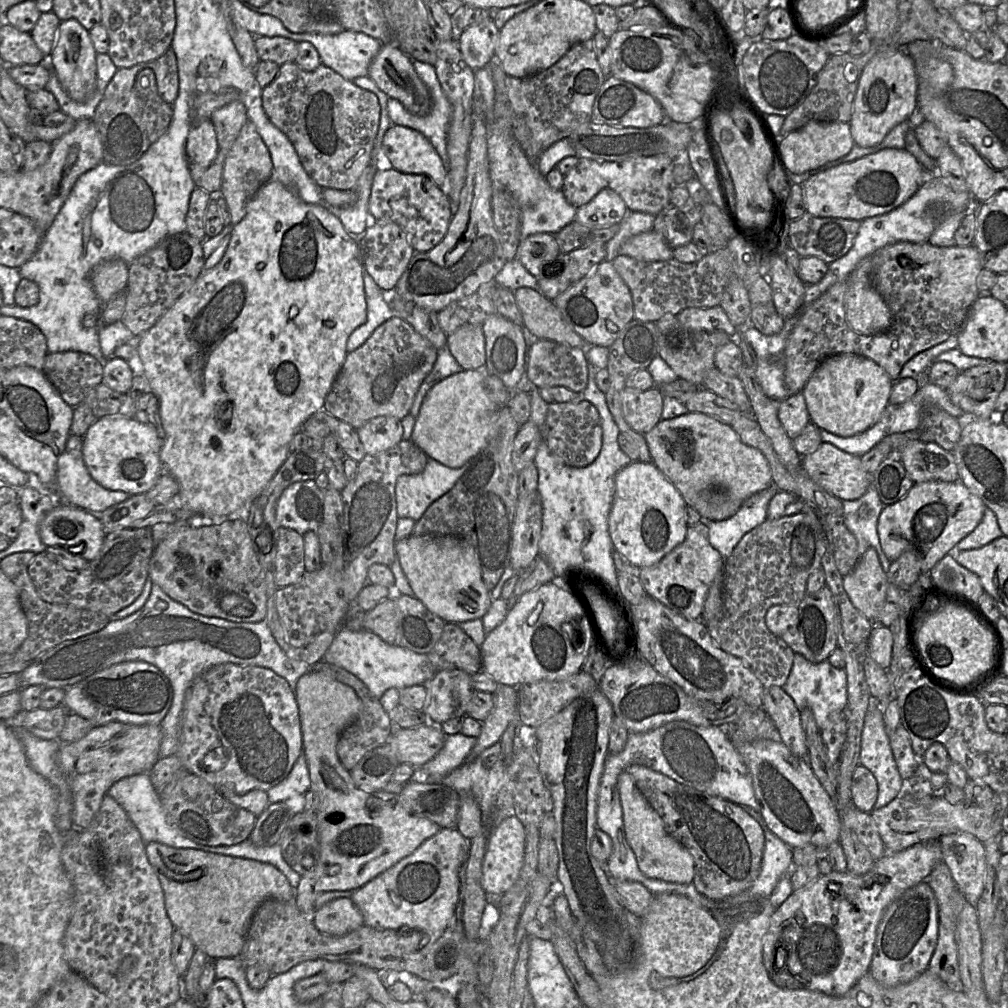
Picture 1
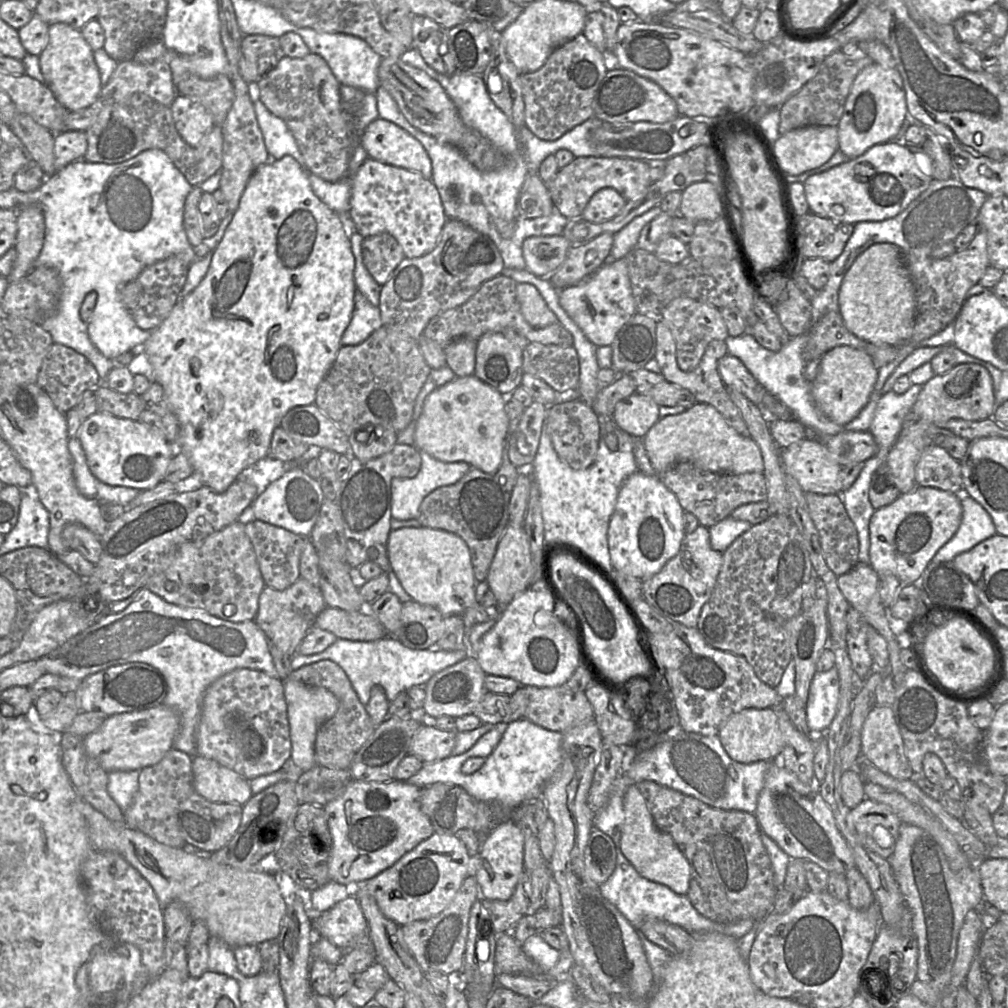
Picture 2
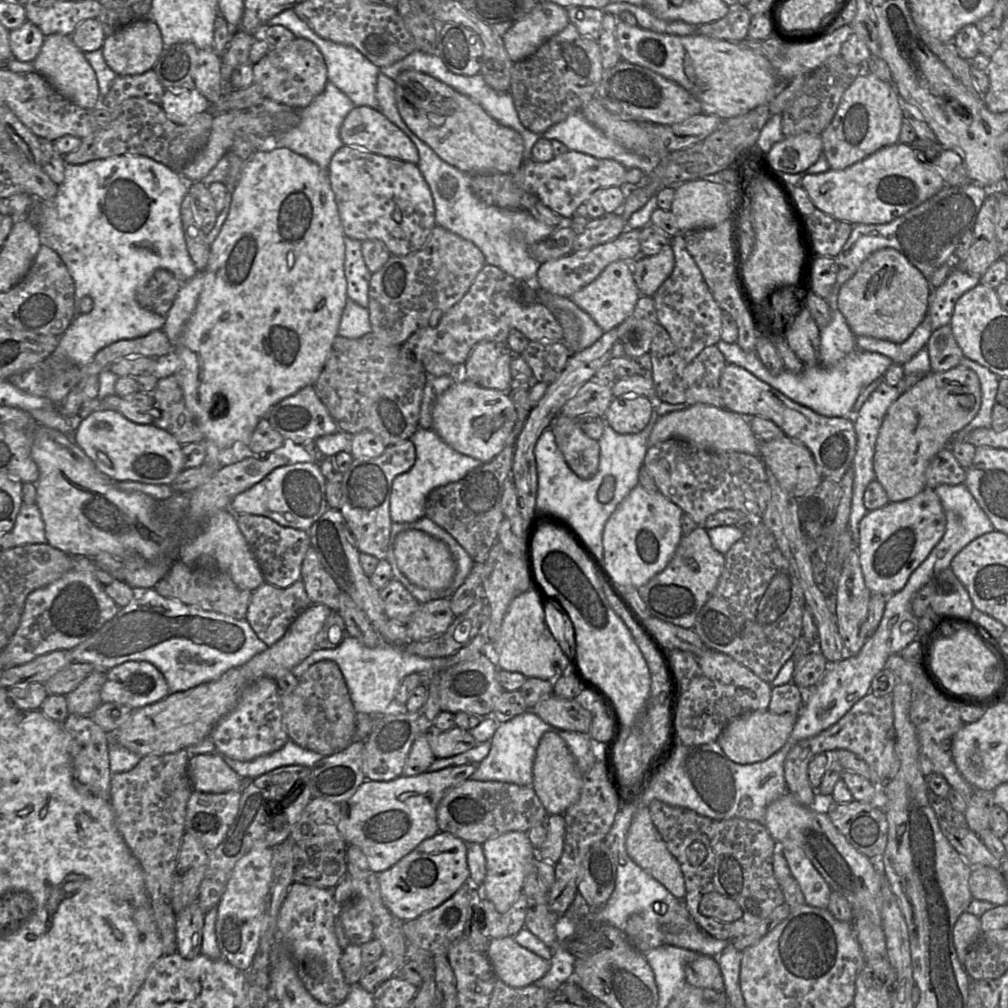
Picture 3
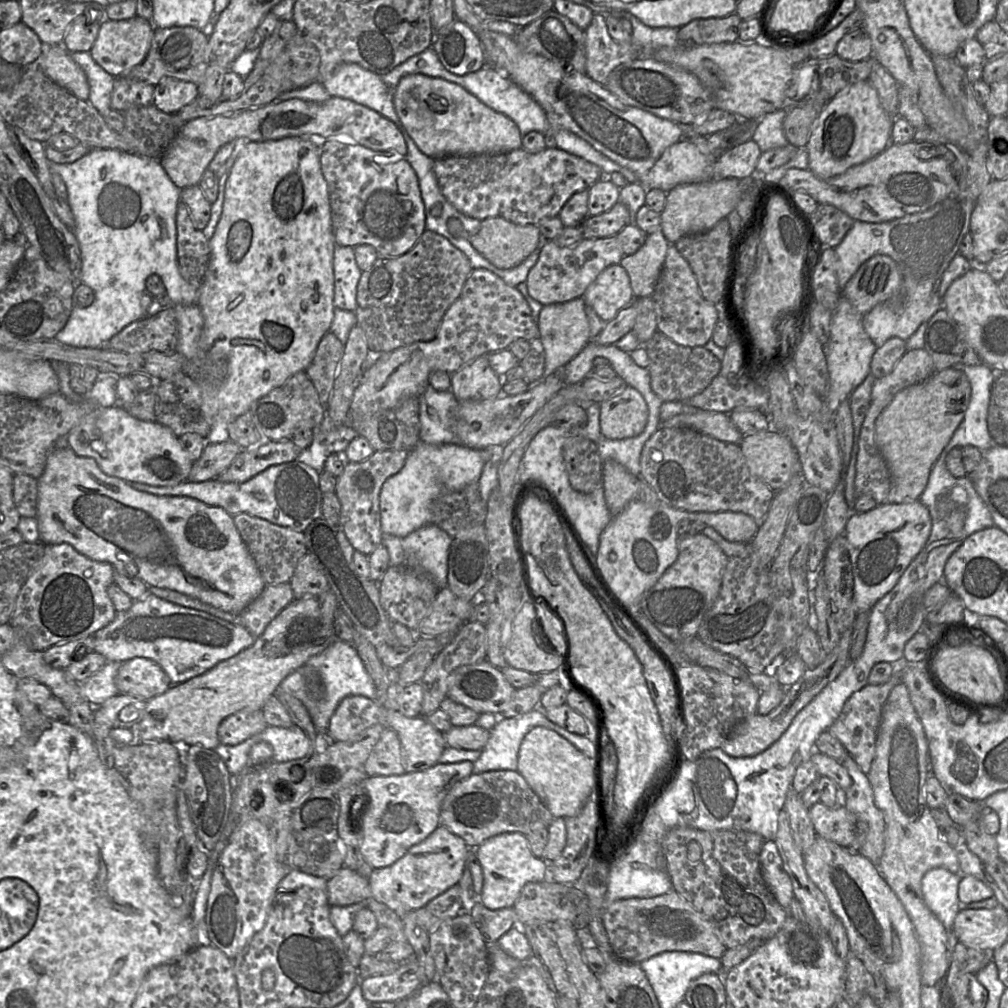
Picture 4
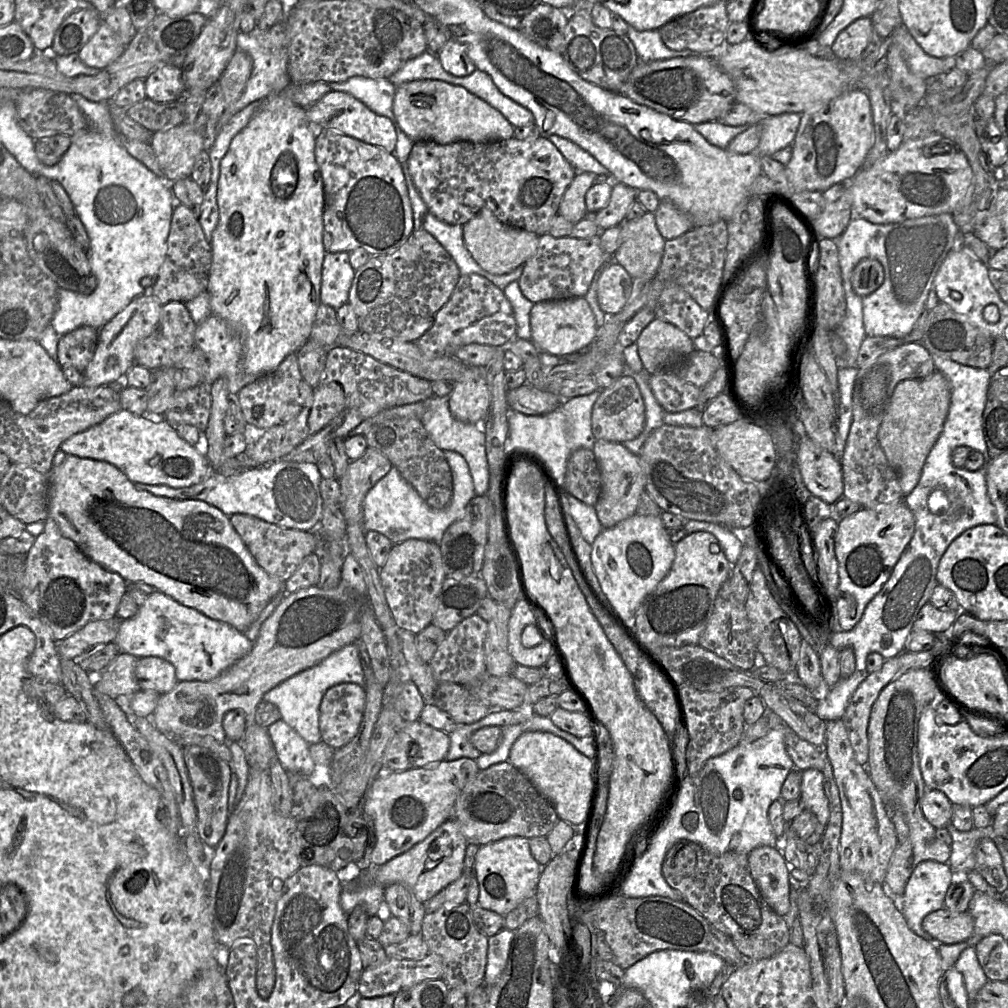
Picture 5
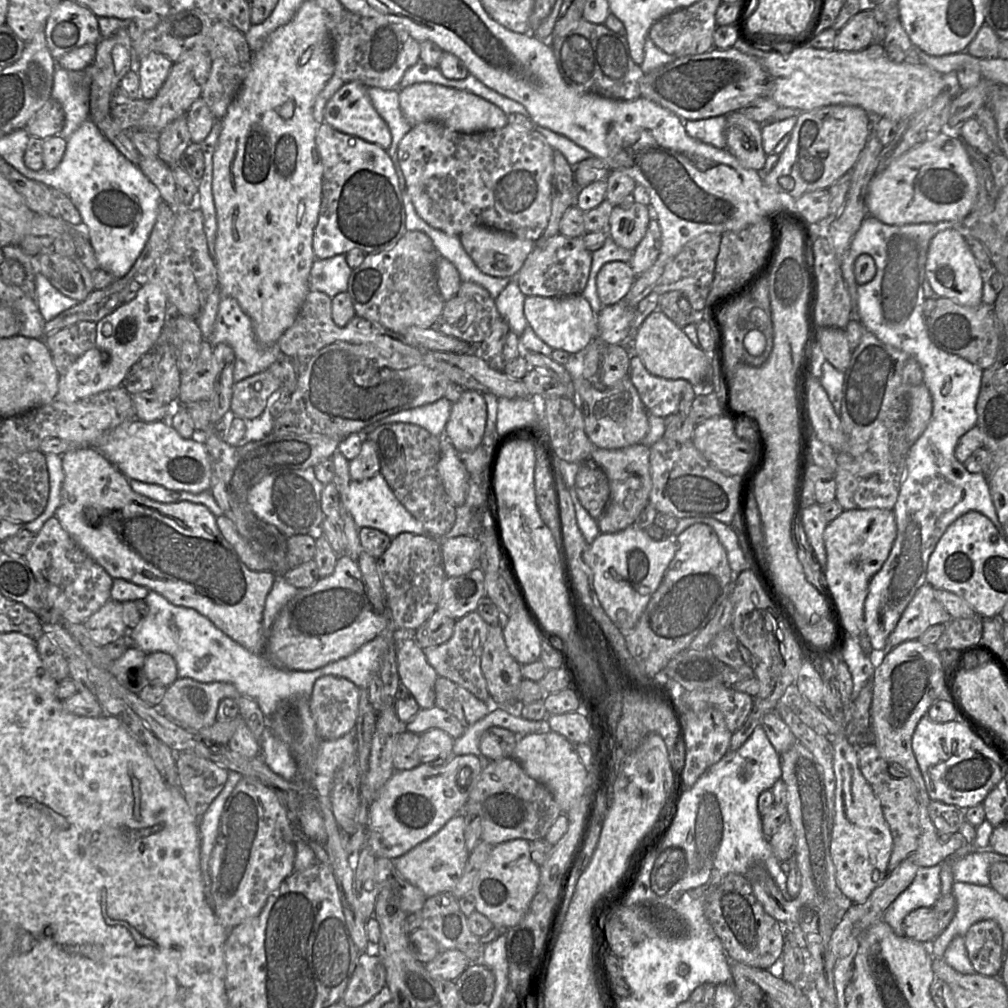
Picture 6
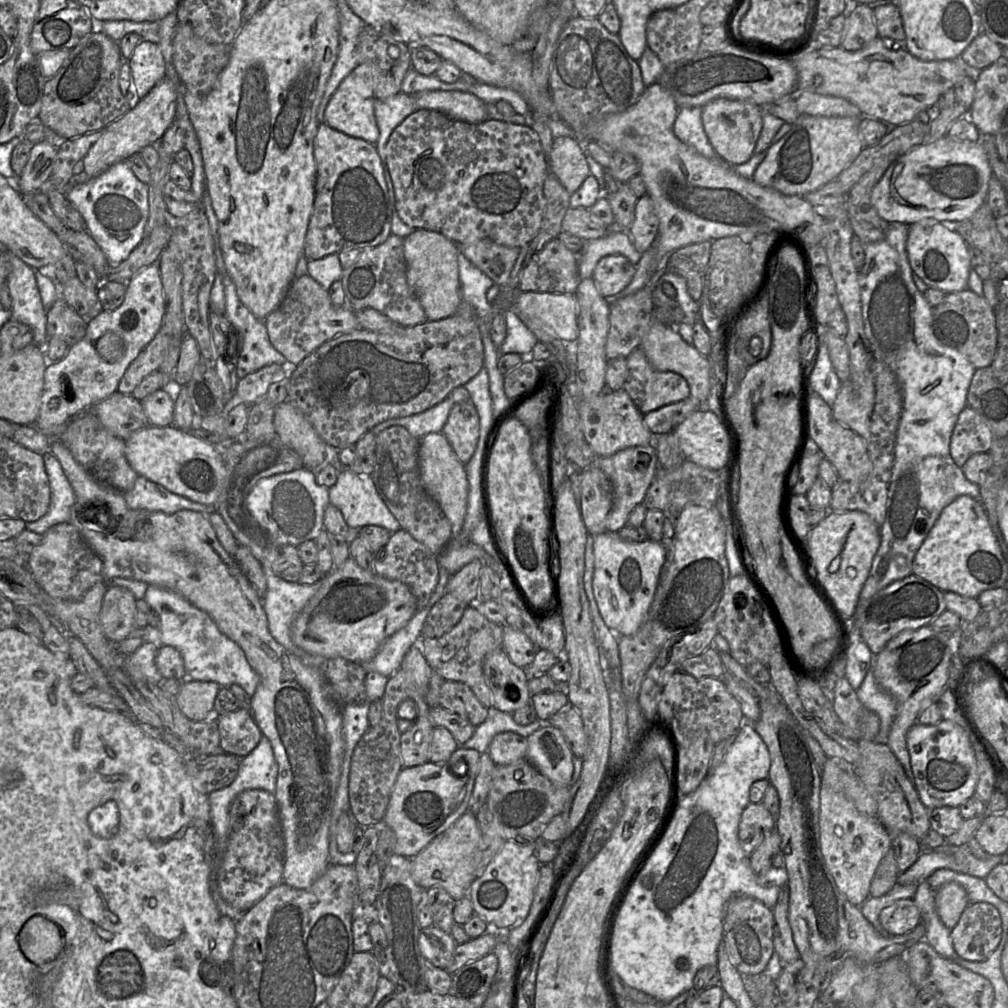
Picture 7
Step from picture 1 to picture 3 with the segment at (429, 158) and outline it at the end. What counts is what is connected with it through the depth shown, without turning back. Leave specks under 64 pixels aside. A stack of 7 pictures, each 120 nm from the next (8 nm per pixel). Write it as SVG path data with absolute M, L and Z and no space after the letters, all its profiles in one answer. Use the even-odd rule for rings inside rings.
M355 106L345 117L340 138L344 145L354 146L374 154L411 162L417 165L419 153L411 139L379 110L367 106Z

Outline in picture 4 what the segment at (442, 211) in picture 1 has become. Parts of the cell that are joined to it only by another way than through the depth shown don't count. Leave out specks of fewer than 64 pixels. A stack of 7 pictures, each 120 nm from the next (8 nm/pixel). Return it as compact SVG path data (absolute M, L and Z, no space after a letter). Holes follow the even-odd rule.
M343 138L325 140L320 164L328 185L333 234L336 245L373 246L379 257L399 257L417 243L426 229L425 206L416 172L405 156L374 151Z

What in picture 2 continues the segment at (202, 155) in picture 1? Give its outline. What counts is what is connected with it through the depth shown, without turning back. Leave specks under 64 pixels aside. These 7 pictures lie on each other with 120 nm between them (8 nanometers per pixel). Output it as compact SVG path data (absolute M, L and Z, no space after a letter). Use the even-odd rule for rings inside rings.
M177 93L170 109L178 133L191 146L197 146L215 125L208 110L186 95Z

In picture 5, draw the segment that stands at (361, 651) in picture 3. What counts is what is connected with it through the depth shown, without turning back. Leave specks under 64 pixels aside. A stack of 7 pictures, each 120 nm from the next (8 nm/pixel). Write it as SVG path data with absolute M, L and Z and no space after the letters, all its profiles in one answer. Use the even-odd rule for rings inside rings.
M349 644L332 653L327 658L283 681L263 696L263 700L277 706L281 720L293 728L309 744L320 742L319 706L323 695L332 686L341 683L354 683L365 688L365 676L362 669L360 645Z

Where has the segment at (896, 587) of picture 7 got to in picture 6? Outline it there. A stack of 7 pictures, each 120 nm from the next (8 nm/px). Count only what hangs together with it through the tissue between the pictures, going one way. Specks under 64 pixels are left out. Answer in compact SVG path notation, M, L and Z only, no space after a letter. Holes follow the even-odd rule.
M925 583L907 605L895 629L887 638L885 655L897 645L917 640L930 626L948 624L951 615L934 596L934 588Z

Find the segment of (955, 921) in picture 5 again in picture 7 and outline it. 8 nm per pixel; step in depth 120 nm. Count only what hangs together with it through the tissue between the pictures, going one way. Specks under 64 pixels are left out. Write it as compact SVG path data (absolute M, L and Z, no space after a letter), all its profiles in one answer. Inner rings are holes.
M900 899L885 907L879 915L882 928L890 935L904 935L922 921L919 908L912 899Z

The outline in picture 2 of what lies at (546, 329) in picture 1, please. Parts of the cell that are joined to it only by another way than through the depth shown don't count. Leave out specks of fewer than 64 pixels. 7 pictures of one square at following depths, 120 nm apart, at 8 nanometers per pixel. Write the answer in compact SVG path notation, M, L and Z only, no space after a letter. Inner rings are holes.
M530 283L516 284L516 297L524 319L535 328L559 323L538 289Z

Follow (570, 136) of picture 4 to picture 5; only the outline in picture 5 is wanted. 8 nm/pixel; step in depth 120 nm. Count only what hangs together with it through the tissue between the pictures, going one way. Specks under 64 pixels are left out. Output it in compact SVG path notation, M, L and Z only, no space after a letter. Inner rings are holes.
M550 135L547 139L556 146L577 172L586 171L596 176L609 176L606 167L574 142L558 135Z

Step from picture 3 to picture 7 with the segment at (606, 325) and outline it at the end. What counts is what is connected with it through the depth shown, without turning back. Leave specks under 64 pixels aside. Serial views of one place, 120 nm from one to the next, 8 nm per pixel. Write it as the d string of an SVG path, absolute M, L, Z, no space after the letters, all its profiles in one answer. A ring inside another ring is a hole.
M607 255L595 266L593 279L607 299L616 298L633 280L636 266L623 255Z

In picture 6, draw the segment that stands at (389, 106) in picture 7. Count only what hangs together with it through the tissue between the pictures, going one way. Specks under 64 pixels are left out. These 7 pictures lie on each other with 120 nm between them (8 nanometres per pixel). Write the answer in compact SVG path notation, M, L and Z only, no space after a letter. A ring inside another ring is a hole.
M368 87L367 92L374 108L390 129L391 143L385 151L390 156L398 174L402 170L397 159L397 148L401 139L412 126L402 114L398 89L385 90L378 87Z

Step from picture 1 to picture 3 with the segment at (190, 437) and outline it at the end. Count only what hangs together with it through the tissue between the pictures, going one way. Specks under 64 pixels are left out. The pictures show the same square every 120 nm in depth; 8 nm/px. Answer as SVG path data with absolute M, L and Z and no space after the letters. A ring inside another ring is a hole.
M288 148L257 150L243 166L240 179L231 196L228 217L211 245L197 307L185 326L179 345L173 348L180 359L179 370L174 375L182 389L186 407L194 416L204 436L203 442L211 442L219 449L230 448L237 441L247 445L258 422L273 405L301 388L316 383L329 356L333 340L338 336L339 324L348 299L344 272L345 235L326 170Z

